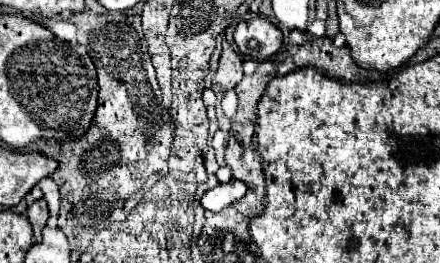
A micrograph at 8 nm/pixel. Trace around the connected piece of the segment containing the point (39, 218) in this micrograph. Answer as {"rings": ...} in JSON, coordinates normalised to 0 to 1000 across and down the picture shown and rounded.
{"rings":[[[93,753],[84,768],[75,768],[66,791],[61,791],[61,829],[75,859],[75,913],[80,920],[93,920],[93,875],[102,867],[102,844],[111,829],[111,798],[107,798],[107,768]]]}

